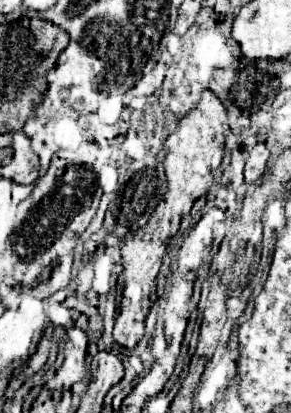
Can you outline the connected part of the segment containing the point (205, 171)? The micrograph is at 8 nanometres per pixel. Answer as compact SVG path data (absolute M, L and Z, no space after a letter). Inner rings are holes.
M204 91L196 109L180 119L176 131L164 143L164 167L168 177L168 191L164 195L164 203L156 207L156 211L142 229L132 235L126 235L122 243L124 290L114 323L114 339L126 349L134 349L144 335L144 319L150 311L150 305L157 299L156 278L162 265L162 257L166 253L166 241L178 231L180 219L190 213L194 201L206 195L214 183L214 173L220 167L224 155L224 119L226 109L220 99L212 91Z

